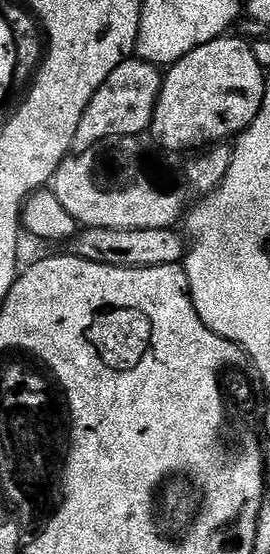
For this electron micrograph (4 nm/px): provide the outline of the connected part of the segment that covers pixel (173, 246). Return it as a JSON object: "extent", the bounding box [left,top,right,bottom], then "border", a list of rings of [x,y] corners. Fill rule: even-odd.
{"extent":[72,228,187,268],"border":[[[85,228],[73,235],[72,253],[76,257],[107,264],[115,268],[155,268],[156,266],[176,266],[187,253],[187,242],[176,229],[160,230],[159,228]]]}

